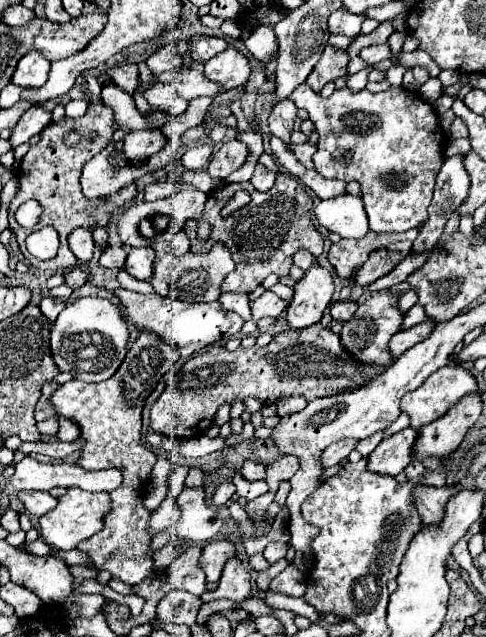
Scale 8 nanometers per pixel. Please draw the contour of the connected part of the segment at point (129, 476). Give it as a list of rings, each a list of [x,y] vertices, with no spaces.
[[[142,333],[134,345],[128,349],[126,359],[118,367],[118,371],[102,383],[82,383],[72,379],[56,389],[50,397],[50,403],[56,409],[56,417],[64,417],[74,421],[80,427],[80,435],[84,439],[84,447],[76,465],[88,471],[100,469],[118,469],[122,471],[122,485],[110,493],[112,507],[108,515],[102,519],[102,531],[84,539],[76,549],[86,553],[100,570],[107,570],[113,578],[120,579],[128,585],[136,585],[144,581],[152,573],[152,533],[150,533],[150,515],[144,507],[144,499],[148,495],[148,483],[152,467],[158,455],[142,441],[142,407],[146,397],[158,383],[160,369],[162,377],[170,371],[170,367],[180,359],[178,351],[160,337],[150,333]]]

